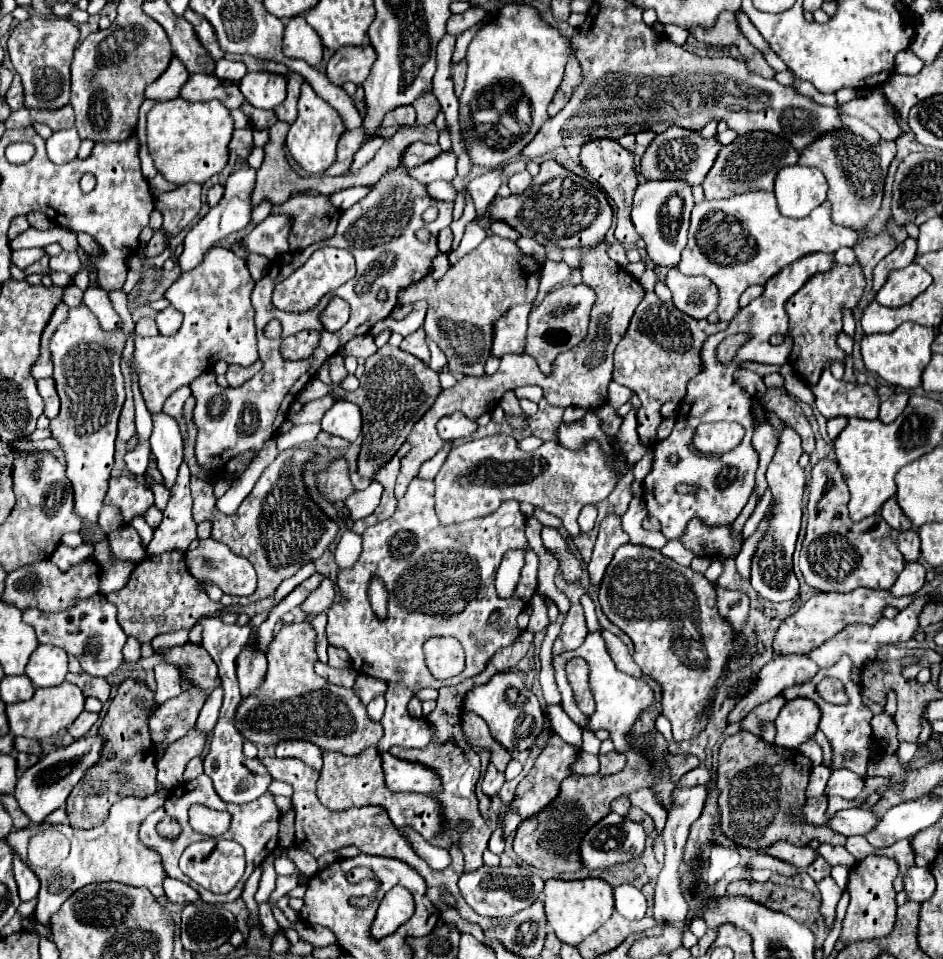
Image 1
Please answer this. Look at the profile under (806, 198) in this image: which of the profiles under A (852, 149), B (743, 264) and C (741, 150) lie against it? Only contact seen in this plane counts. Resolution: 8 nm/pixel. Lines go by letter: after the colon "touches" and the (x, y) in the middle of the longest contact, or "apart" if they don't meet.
A: touches (822, 175)
B: touches (793, 217)
C: touches (779, 171)

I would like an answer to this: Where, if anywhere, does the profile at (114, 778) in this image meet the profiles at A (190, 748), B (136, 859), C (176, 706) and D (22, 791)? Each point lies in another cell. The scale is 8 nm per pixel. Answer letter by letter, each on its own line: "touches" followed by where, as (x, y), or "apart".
A: touches (156, 774)
B: touches (104, 820)
C: touches (148, 727)
D: touches (88, 768)

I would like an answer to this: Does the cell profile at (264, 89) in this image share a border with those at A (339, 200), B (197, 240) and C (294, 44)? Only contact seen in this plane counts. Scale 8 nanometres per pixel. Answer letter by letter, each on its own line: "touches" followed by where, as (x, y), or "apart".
A: apart
B: apart
C: apart

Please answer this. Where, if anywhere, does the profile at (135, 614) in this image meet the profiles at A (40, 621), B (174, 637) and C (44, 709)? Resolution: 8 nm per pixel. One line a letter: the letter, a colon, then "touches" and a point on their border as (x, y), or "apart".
A: touches (116, 615)
B: touches (167, 632)
C: apart

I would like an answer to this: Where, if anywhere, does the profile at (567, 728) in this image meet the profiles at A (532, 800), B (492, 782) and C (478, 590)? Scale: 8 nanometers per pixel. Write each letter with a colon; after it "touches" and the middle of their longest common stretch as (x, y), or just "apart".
A: touches (565, 741)
B: apart
C: apart

